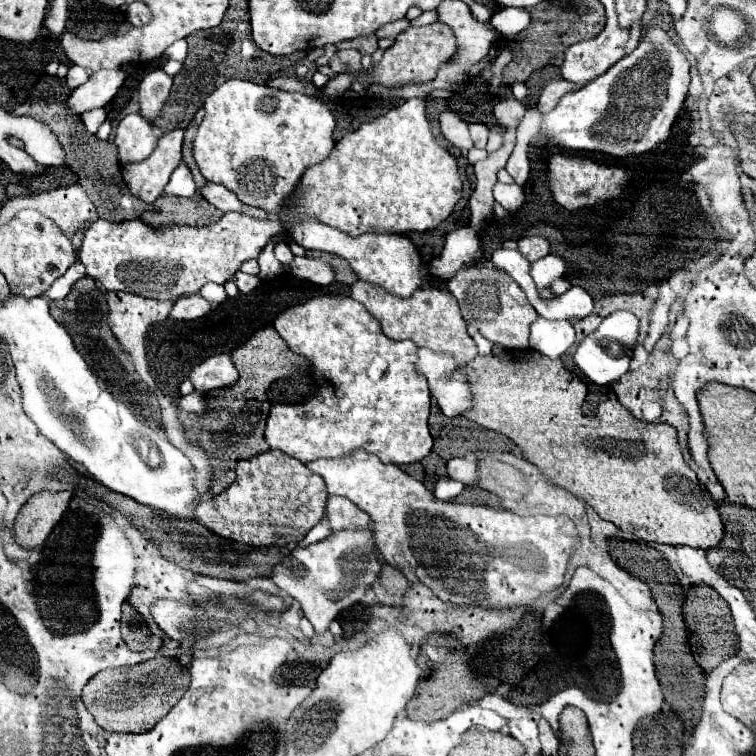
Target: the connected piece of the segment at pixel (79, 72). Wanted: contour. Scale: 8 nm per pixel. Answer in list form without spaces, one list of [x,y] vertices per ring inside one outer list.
[[[71,66],[69,72],[67,72],[67,76],[65,76],[65,82],[67,82],[69,88],[75,88],[75,86],[85,84],[87,78],[89,78],[89,72],[87,72],[85,68],[81,68],[81,66]]]

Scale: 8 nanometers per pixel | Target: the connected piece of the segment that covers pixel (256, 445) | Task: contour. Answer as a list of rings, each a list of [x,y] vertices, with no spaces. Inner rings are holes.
[[[273,326],[255,332],[245,344],[241,344],[241,348],[231,354],[231,358],[235,362],[235,368],[239,370],[237,384],[205,394],[205,402],[211,408],[209,414],[179,414],[179,422],[185,430],[185,436],[193,444],[201,444],[201,448],[209,452],[209,460],[213,460],[213,484],[209,486],[211,494],[223,492],[223,488],[227,488],[235,480],[235,464],[239,460],[251,458],[269,448],[269,444],[265,444],[263,430],[265,418],[271,408],[267,398],[267,388],[271,386],[271,382],[283,376],[291,376],[291,370],[299,372],[301,368],[311,368],[309,360],[295,356],[289,350],[285,340],[277,334]]]

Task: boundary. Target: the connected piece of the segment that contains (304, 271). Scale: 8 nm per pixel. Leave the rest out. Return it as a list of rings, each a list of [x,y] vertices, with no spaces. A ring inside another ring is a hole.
[[[293,256],[293,260],[285,266],[293,276],[297,278],[303,278],[303,280],[309,280],[313,284],[319,284],[319,286],[329,286],[333,282],[333,268],[319,260],[319,258],[299,258],[299,256]]]

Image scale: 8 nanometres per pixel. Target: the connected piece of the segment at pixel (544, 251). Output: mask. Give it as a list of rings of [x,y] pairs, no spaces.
[[[529,236],[529,238],[519,240],[517,250],[523,254],[523,258],[527,258],[529,262],[535,262],[535,260],[549,254],[549,242],[541,236]]]

